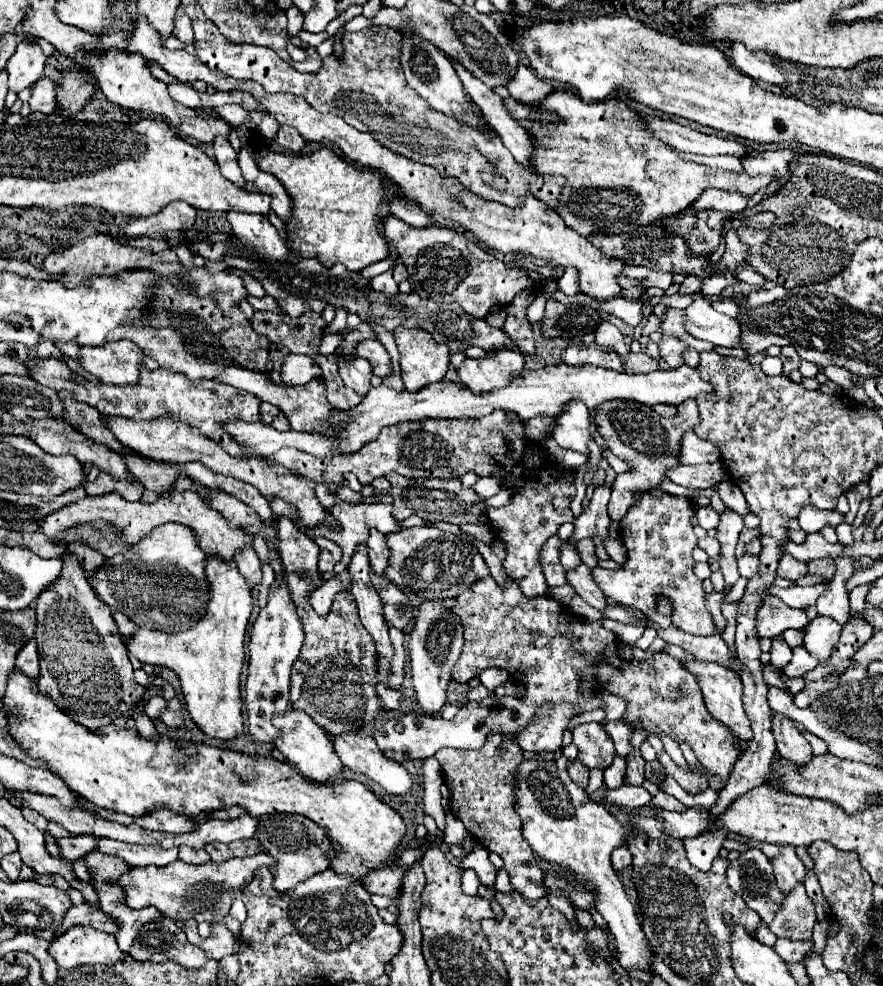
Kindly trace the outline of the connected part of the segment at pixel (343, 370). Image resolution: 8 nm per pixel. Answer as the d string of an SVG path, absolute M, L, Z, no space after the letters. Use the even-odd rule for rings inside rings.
M340 358L340 376L348 388L360 396L366 396L370 390L372 366L364 358Z

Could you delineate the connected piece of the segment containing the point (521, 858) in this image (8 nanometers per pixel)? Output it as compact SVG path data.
M494 734L494 736L486 738L486 744L480 750L444 748L444 750L436 752L436 760L440 762L442 772L444 772L444 782L448 784L448 788L452 792L452 796L450 796L450 810L452 810L452 814L456 814L464 822L466 830L472 834L472 838L478 844L482 844L490 852L496 852L504 860L504 870L510 876L510 882L512 882L516 892L522 892L530 900L544 898L546 892L540 886L544 874L542 874L542 870L540 870L540 866L536 862L536 856L534 856L532 848L522 838L520 816L514 810L514 774L518 770L518 764L524 760L522 748L512 738L502 736L502 734Z

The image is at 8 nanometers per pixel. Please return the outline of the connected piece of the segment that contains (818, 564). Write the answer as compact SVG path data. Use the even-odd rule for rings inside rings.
M822 558L822 560L812 560L808 562L808 568L810 568L810 574L818 574L818 576L824 576L826 582L832 578L836 566L834 566L834 560L832 558Z

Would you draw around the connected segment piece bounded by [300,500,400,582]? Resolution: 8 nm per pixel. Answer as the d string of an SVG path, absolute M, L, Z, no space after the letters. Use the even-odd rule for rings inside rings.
M338 500L332 508L330 508L330 516L334 516L338 520L338 532L334 532L334 528L300 528L304 534L308 534L310 538L316 538L316 536L324 536L332 542L336 542L342 550L344 550L344 558L336 564L331 573L321 574L323 580L326 582L333 578L334 575L344 572L348 566L350 566L350 556L356 552L356 548L360 544L366 544L368 540L368 530L370 528L376 528L380 530L382 534L390 534L390 532L398 532L400 530L400 522L396 522L392 518L392 506L390 504L348 504L348 502L342 502Z

